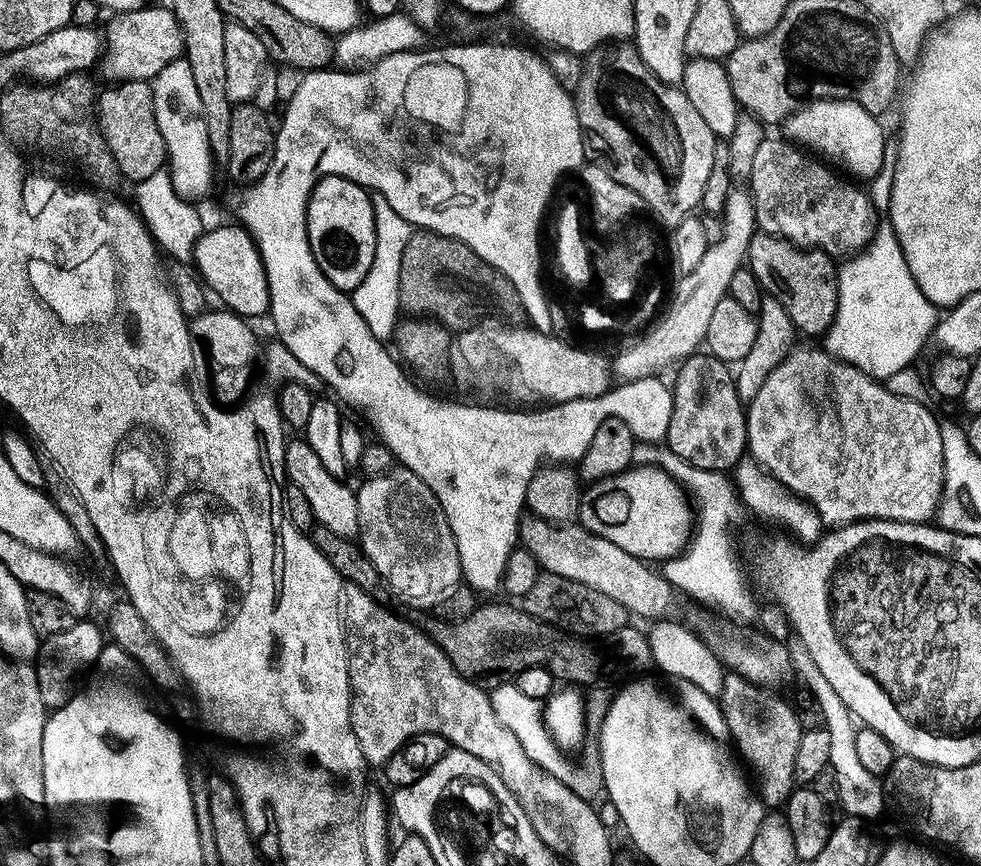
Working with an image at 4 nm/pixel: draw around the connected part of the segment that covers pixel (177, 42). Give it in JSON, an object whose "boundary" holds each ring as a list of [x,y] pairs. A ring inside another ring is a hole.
{"boundary":[[[141,6],[129,12],[118,12],[111,17],[108,29],[102,32],[102,59],[98,69],[108,82],[121,80],[155,81],[156,76],[170,62],[184,54],[184,35],[171,7],[147,8]]]}

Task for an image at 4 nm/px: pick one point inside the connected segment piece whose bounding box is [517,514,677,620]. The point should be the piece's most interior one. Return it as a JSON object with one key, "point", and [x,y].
{"point":[571,551]}

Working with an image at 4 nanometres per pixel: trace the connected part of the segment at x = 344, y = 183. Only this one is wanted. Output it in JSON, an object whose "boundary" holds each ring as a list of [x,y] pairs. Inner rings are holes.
{"boundary":[[[326,176],[317,180],[308,200],[308,241],[322,274],[330,278],[332,285],[349,294],[355,291],[374,262],[375,220],[369,189],[360,187],[355,179],[347,176]]]}

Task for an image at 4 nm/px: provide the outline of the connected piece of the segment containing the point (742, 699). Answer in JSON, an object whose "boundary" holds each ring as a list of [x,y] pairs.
{"boundary":[[[728,670],[724,674],[718,703],[731,743],[739,759],[748,763],[747,771],[750,776],[752,771],[751,779],[754,781],[755,791],[765,809],[780,810],[787,805],[788,797],[794,791],[794,758],[797,757],[802,729],[791,703],[785,697],[783,700],[772,692],[774,691],[771,687],[752,684],[742,678],[742,674]]]}

